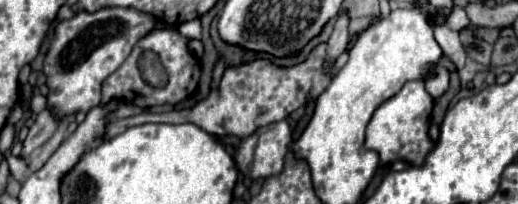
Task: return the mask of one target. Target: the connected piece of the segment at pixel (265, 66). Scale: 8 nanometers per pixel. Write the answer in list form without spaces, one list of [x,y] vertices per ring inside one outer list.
[[[326,42],[312,48],[308,58],[302,64],[296,64],[292,68],[276,66],[268,58],[254,58],[250,62],[226,66],[224,74],[220,78],[220,86],[212,88],[210,94],[204,100],[200,100],[194,108],[170,110],[170,112],[160,112],[160,114],[144,112],[138,116],[130,116],[130,118],[112,122],[106,128],[106,138],[110,138],[112,132],[118,134],[124,128],[140,126],[140,124],[148,124],[148,122],[168,122],[168,124],[194,122],[208,134],[238,136],[240,140],[244,140],[244,138],[252,136],[258,128],[284,120],[294,110],[306,106],[308,102],[314,102],[330,86],[332,78],[334,78],[334,70],[332,70],[332,66],[326,66]]]

